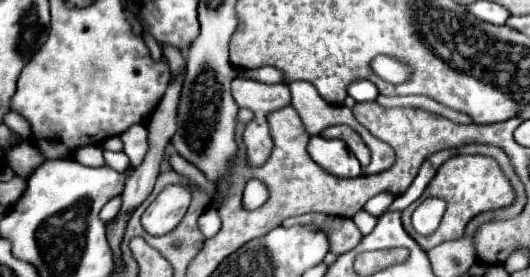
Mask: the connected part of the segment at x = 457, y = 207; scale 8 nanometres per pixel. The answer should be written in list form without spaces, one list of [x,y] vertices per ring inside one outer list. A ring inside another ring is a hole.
[[[459,154],[451,160],[447,160],[439,168],[439,172],[435,174],[435,180],[423,192],[423,196],[417,202],[413,202],[409,208],[403,210],[403,220],[411,220],[413,210],[419,206],[421,200],[427,200],[427,198],[445,200],[447,210],[445,210],[445,216],[443,216],[439,228],[433,234],[429,234],[429,236],[413,236],[411,234],[411,238],[415,242],[419,242],[419,246],[423,250],[431,250],[433,246],[437,246],[445,240],[455,240],[455,238],[463,236],[463,230],[465,230],[467,222],[473,216],[477,216],[483,210],[495,210],[495,208],[507,206],[513,200],[513,192],[511,192],[511,186],[507,184],[507,178],[503,176],[501,168],[497,166],[497,162],[493,158],[487,158],[487,156],[461,156]],[[453,182],[457,182],[457,184],[453,184]]]

